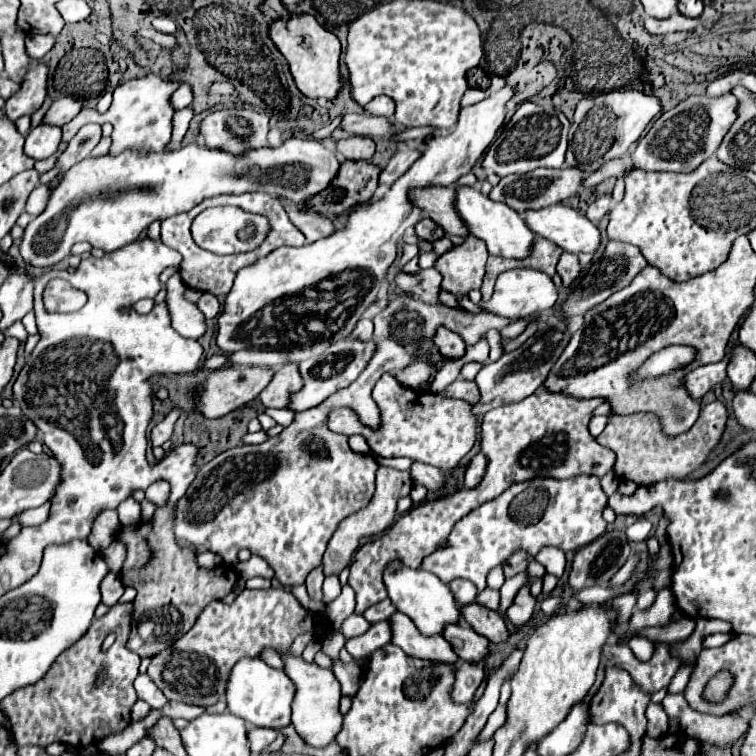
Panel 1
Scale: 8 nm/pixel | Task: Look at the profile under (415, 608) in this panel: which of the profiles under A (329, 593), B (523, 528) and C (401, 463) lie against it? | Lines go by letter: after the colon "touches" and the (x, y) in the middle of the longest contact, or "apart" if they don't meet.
A: apart
B: touches (434, 573)
C: apart

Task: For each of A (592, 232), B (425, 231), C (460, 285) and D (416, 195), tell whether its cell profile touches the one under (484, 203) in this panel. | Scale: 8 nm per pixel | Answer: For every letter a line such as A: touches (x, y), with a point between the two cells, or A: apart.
A: touches (526, 225)
B: apart
C: touches (483, 241)
D: touches (457, 212)

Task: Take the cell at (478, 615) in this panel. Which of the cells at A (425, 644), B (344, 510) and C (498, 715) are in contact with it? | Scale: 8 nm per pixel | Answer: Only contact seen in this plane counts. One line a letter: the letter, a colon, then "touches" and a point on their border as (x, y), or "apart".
A: apart
B: apart
C: apart

